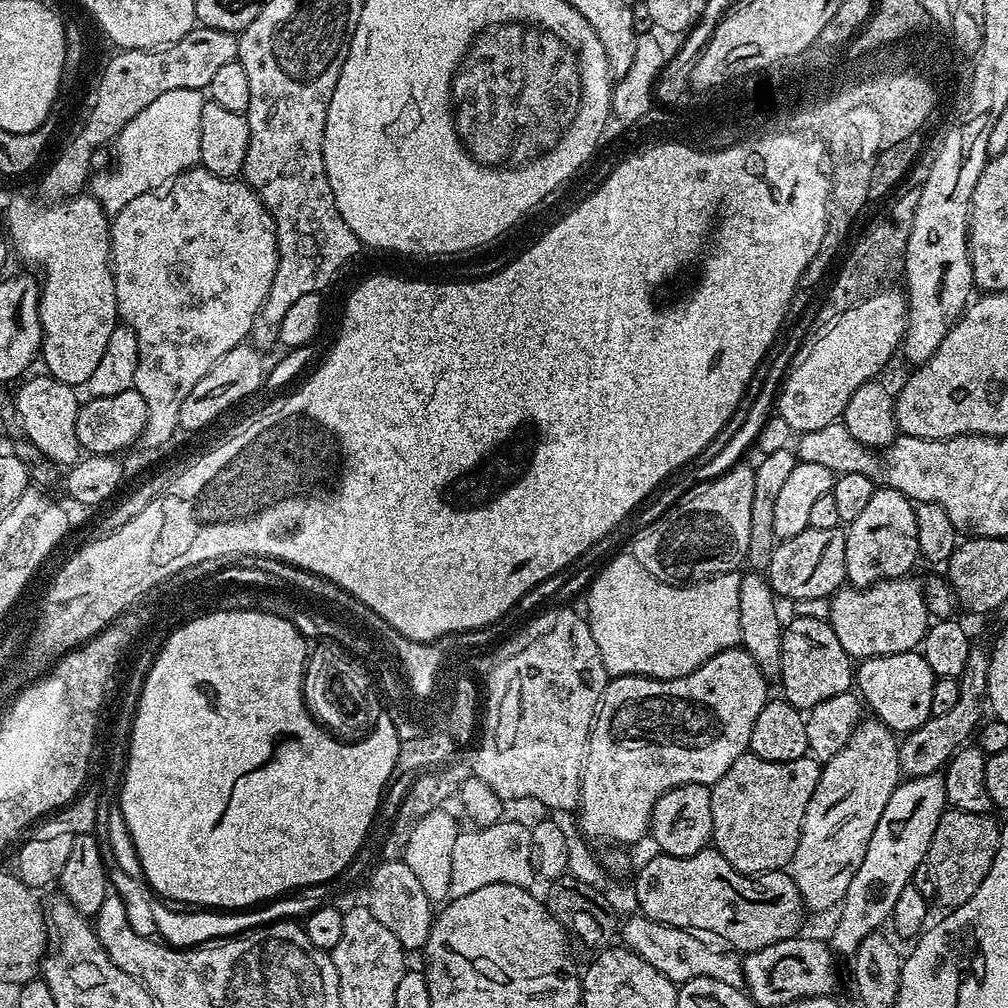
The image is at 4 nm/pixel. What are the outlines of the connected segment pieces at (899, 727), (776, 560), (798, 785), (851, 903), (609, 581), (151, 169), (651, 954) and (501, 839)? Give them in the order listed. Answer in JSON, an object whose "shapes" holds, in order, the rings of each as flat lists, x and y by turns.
{"shapes":[[[913,650,859,661,854,672,854,688,861,701,872,707,871,715,875,719,883,722,891,732,907,734,932,719,930,701,934,699,937,679,923,651]],[[843,527,834,530,807,528,794,538,780,540,775,545,773,557,766,571,766,579,777,597,785,596,788,602,822,598,828,600,832,593,846,584,846,538]],[[747,751,744,755,734,758,734,766,730,766,730,770,726,770,726,774,722,774,722,778,718,778,718,782,711,785,710,818,712,819,712,844,716,851,722,854,722,858,726,858,726,862,730,862,730,866,734,866,734,870,743,872,745,876,758,876,762,872,779,872,791,865,792,855,798,846,798,838,802,830,806,806,814,794,814,786,820,777,821,767,821,761,813,758,811,755,794,758,794,762,766,762,762,758,755,756,753,752]],[[940,772,901,779,894,794,890,794,890,802,886,802,886,810,882,810,882,818,878,818,878,826,874,826,862,866,858,866,858,874,854,874,850,890,846,890,838,905,840,917,830,939,833,949,839,950,843,944,848,950,855,949,862,938,889,923,898,894,902,894,911,881,914,870,925,863,928,843,938,826,944,803,944,778]],[[630,554,614,557,604,569,600,568,595,573,586,589,586,619,590,634,594,634,594,642,598,642,598,654,602,654,609,677,649,676,655,680,682,678,714,658,714,654,737,647,740,644,739,589,740,576,736,572,723,572,721,576,681,586,654,578]],[[187,88,186,90,166,90,159,98,154,98,142,114,134,114,130,122,119,132,114,141,116,148,116,176,107,176,97,171,90,180,90,192,96,201,103,206,109,217,116,216,122,206,126,206,138,194,154,192,165,187,169,182,183,177,184,173,197,167,200,162,200,127,202,126,202,106,206,103,206,96,201,89]],[[633,914,623,921,618,936,623,947,638,954,638,958,650,962,654,970,666,974,666,978,670,978,677,986,694,978,718,978,718,982,726,982,726,986,745,987,741,953,731,947,721,946,687,928,675,928,669,924,654,922,649,916]],[[502,818,498,823,486,828,470,828,470,831,457,833,454,840,453,853,451,854,450,882,448,883,451,897,462,897,478,890,481,886,508,884,522,886,529,889,536,882,535,863,532,854,532,830,526,823]]]}

